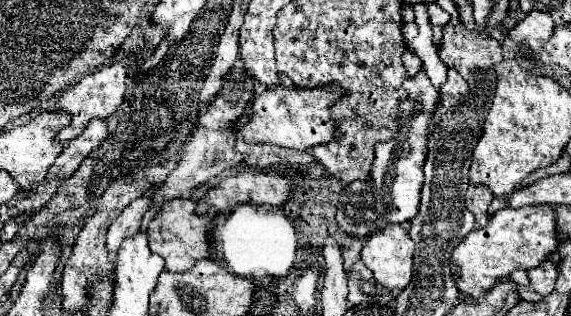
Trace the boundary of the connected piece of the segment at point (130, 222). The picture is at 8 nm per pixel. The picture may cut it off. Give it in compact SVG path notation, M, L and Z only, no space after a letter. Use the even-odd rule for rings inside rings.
M148 193L136 199L118 215L118 219L108 229L108 241L106 241L108 253L116 253L126 237L134 237L138 233L140 219L146 213L146 209L148 209Z

